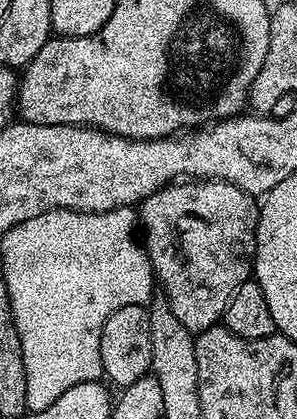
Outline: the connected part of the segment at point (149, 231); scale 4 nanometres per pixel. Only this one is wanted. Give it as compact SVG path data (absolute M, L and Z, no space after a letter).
M189 178L184 182L168 184L166 188L160 188L158 192L151 194L145 200L141 201L139 205L139 224L143 232L145 228L143 247L149 253L153 275L156 283L159 285L160 291L164 295L165 301L171 306L175 318L179 318L179 322L183 322L183 326L187 326L189 332L196 334L214 327L224 317L225 307L229 305L229 299L235 294L235 290L239 290L239 286L243 286L243 282L250 279L253 270L253 255L257 253L258 211L259 204L254 197L250 196L248 192L239 190L239 186L229 184L225 180L198 180L196 178Z

